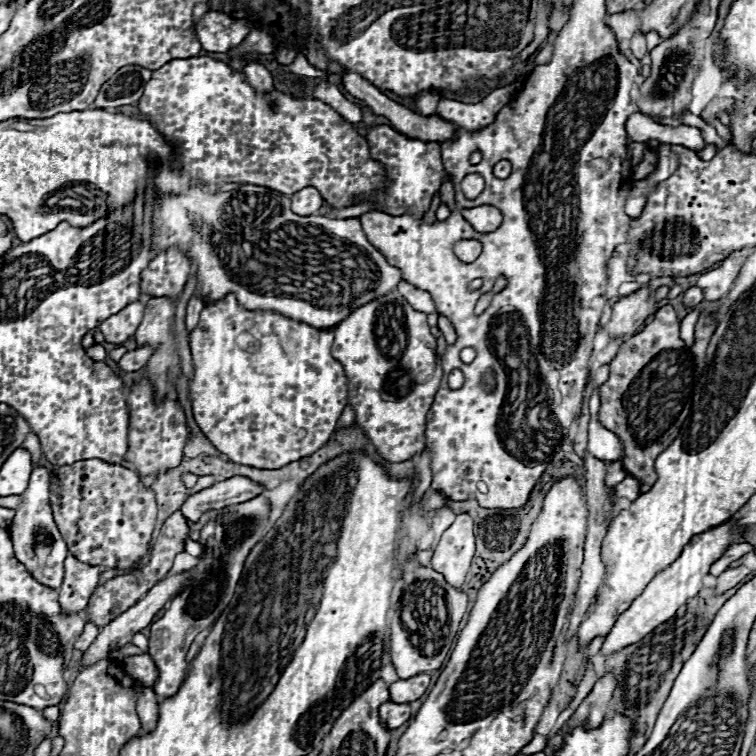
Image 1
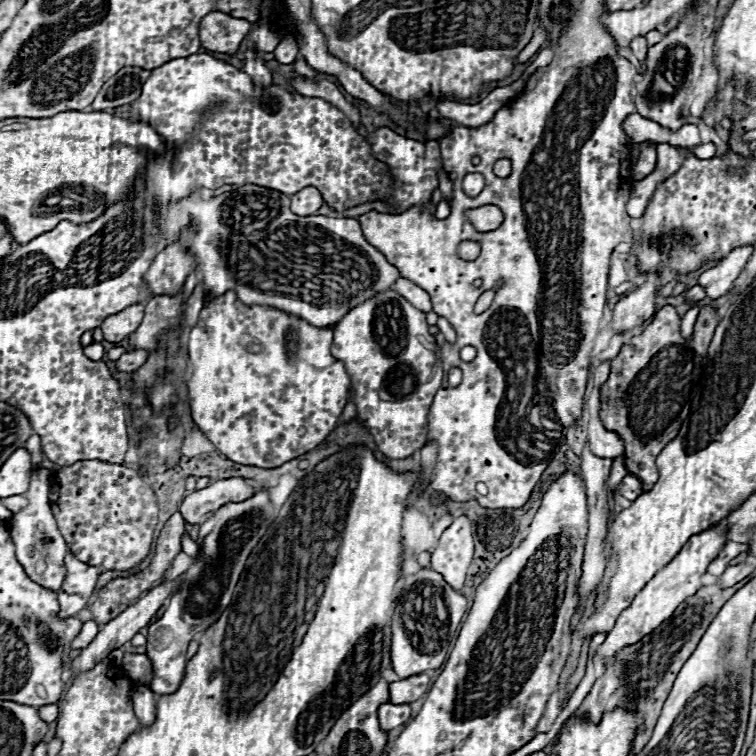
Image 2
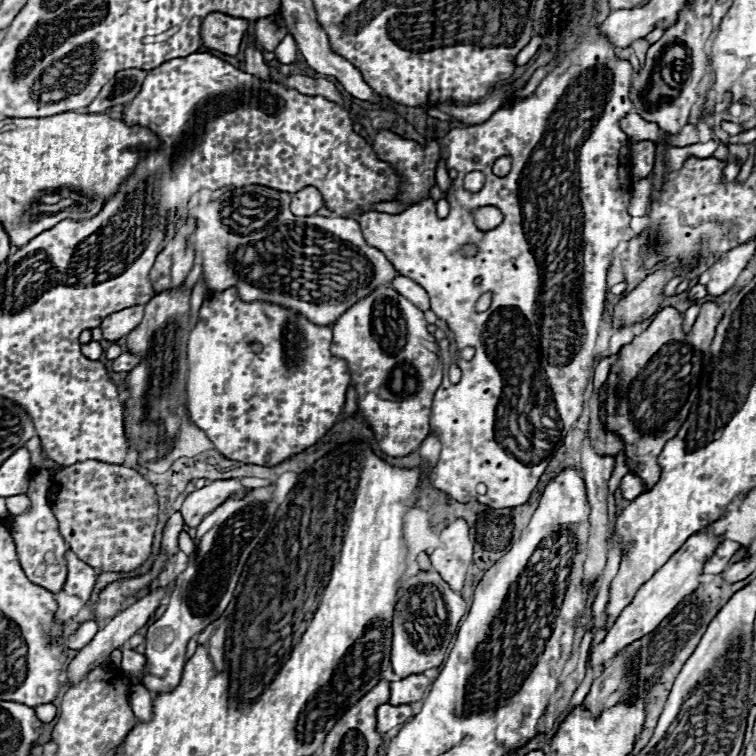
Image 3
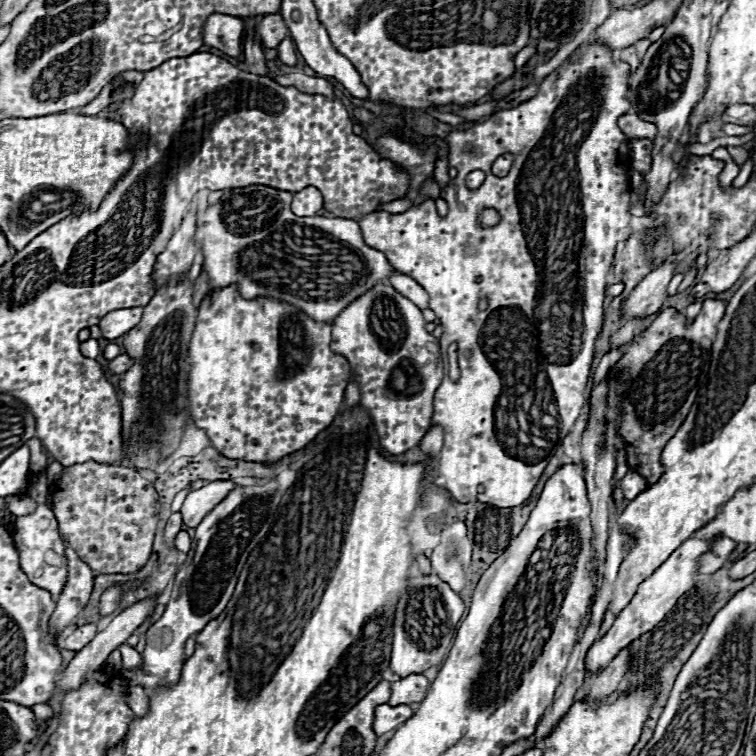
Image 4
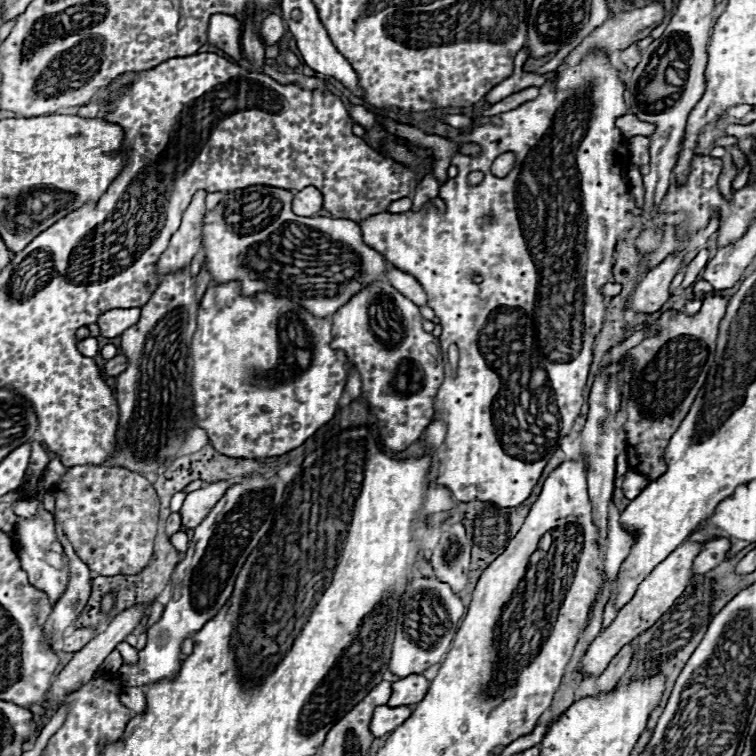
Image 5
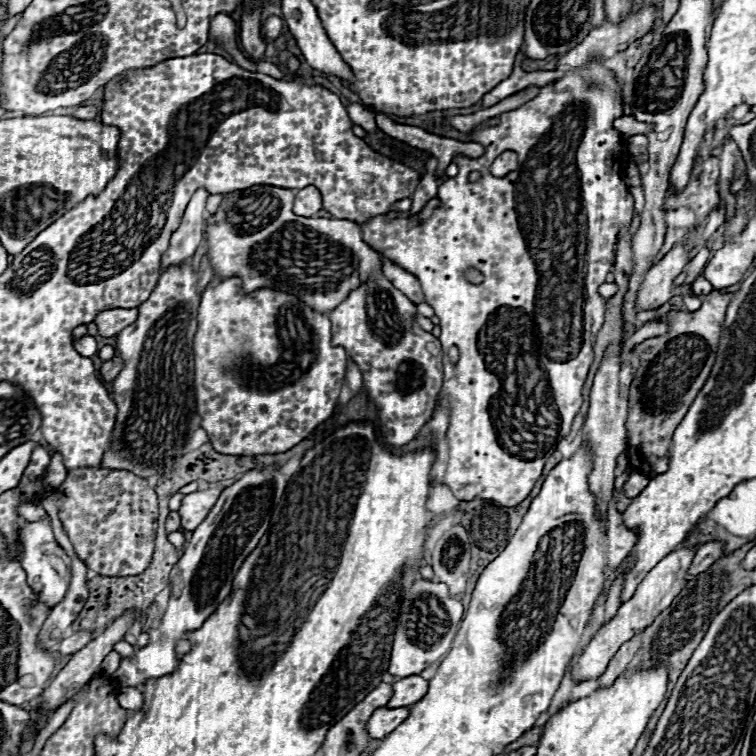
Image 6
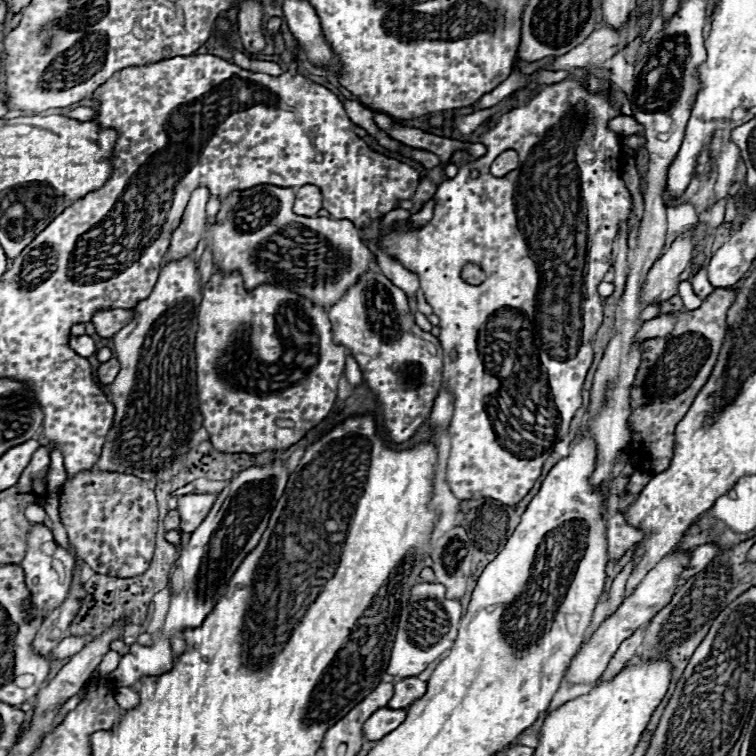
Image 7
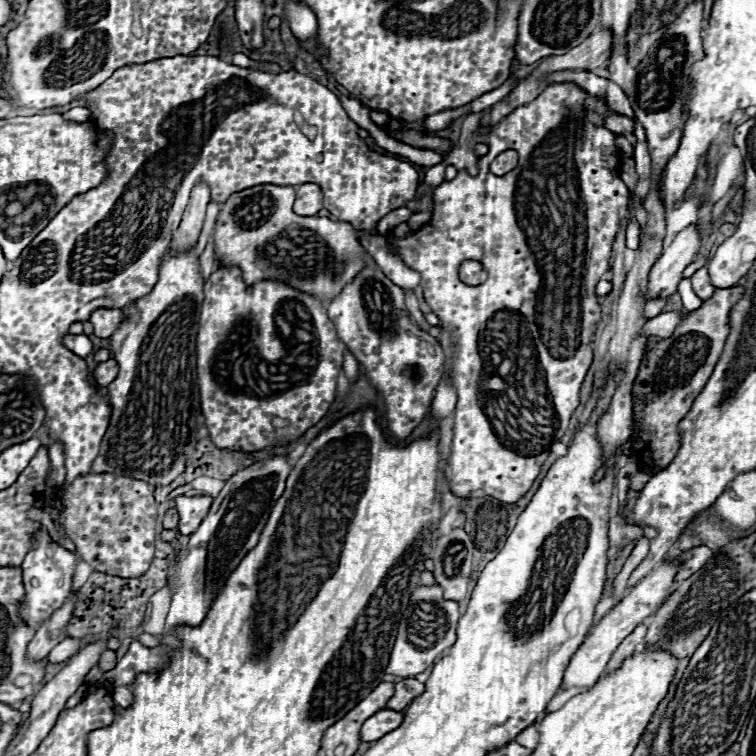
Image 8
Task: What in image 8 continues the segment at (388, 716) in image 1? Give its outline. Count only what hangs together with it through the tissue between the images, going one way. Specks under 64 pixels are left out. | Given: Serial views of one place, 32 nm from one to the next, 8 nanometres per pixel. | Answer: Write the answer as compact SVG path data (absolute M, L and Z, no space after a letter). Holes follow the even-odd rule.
M378 710L374 716L370 716L364 724L362 724L362 740L364 742L374 742L380 736L392 732L392 728L398 728L404 720L404 712L396 712L396 710Z

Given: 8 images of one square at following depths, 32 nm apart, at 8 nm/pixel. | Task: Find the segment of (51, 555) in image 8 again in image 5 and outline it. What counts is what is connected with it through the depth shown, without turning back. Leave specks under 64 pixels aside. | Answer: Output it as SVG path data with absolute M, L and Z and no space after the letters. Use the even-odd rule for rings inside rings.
M42 508L36 516L22 518L20 524L16 524L14 540L20 554L22 570L28 574L30 584L36 586L38 590L44 590L50 602L58 602L58 598L64 594L68 584L68 558L64 556L64 548L58 542L58 536L54 530L54 516L46 508Z

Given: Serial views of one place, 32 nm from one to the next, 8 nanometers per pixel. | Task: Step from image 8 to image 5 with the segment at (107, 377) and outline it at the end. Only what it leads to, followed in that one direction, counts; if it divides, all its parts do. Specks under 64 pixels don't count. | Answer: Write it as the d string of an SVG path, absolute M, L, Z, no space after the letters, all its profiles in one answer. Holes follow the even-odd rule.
M118 354L116 358L112 358L112 360L108 360L108 362L104 364L104 374L106 374L106 376L118 376L120 372L124 372L126 366L128 366L126 356Z

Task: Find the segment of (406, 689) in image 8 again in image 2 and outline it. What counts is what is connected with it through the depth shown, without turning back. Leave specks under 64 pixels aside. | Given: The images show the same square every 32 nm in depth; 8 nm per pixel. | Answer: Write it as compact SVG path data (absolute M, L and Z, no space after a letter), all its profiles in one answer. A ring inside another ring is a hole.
M416 674L390 684L390 702L392 704L410 704L428 690L430 678L426 674Z

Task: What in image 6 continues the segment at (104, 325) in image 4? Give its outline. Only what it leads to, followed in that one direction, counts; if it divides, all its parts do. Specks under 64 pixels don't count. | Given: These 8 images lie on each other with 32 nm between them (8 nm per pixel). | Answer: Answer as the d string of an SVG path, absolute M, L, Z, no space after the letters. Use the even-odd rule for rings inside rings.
M114 308L114 310L104 310L96 316L96 326L100 336L104 338L114 338L118 336L128 324L134 324L138 316L138 308Z

